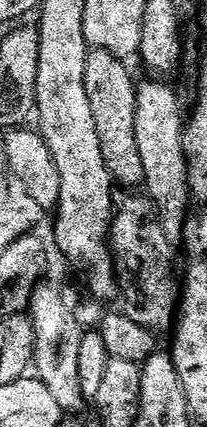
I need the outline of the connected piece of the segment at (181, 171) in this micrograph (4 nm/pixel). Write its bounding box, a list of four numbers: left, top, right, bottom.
[134,82,190,241]

